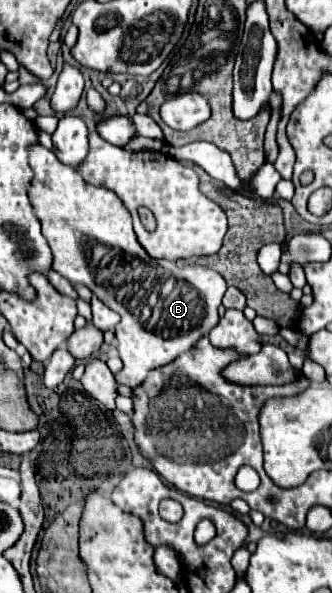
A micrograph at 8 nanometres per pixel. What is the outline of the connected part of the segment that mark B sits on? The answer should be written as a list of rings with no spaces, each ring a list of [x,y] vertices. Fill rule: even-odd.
[[[29,145],[29,165],[33,169],[29,201],[35,207],[35,213],[43,225],[43,235],[53,253],[51,269],[55,269],[73,285],[87,285],[107,307],[121,315],[121,323],[115,327],[119,341],[117,349],[125,365],[115,377],[119,383],[129,387],[139,385],[149,369],[163,367],[181,353],[187,353],[201,339],[201,335],[207,335],[217,325],[217,309],[227,289],[219,273],[201,265],[187,265],[185,269],[179,269],[173,261],[149,257],[135,237],[131,213],[125,209],[123,201],[111,189],[85,183],[77,169],[61,163],[55,153],[43,145]]]

